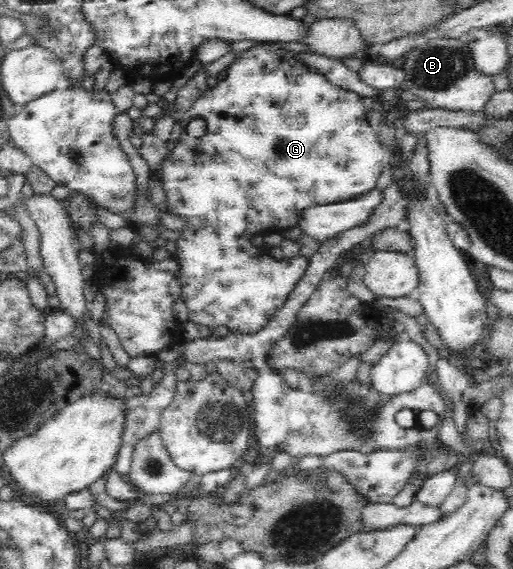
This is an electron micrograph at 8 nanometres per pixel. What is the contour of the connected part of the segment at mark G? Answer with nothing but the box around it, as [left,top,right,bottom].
[151,43,388,336]

